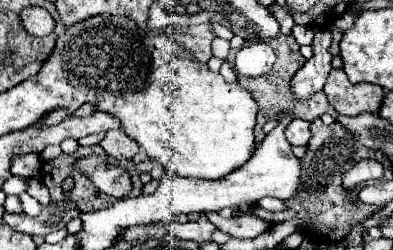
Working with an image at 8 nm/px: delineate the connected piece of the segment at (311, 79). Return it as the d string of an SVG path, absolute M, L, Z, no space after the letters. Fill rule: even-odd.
M315 28L314 32L311 44L313 56L297 71L290 83L291 92L299 99L307 99L321 91L332 70L333 56L328 51L331 33L322 28Z

